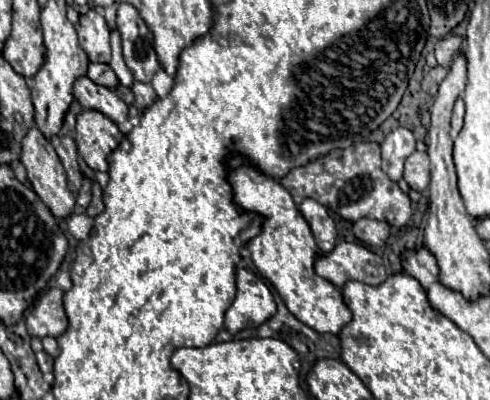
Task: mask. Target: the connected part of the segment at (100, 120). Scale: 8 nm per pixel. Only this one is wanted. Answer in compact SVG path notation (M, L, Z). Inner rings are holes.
M84 111L78 115L74 141L78 153L94 171L108 171L108 155L124 139L118 125L98 111Z

